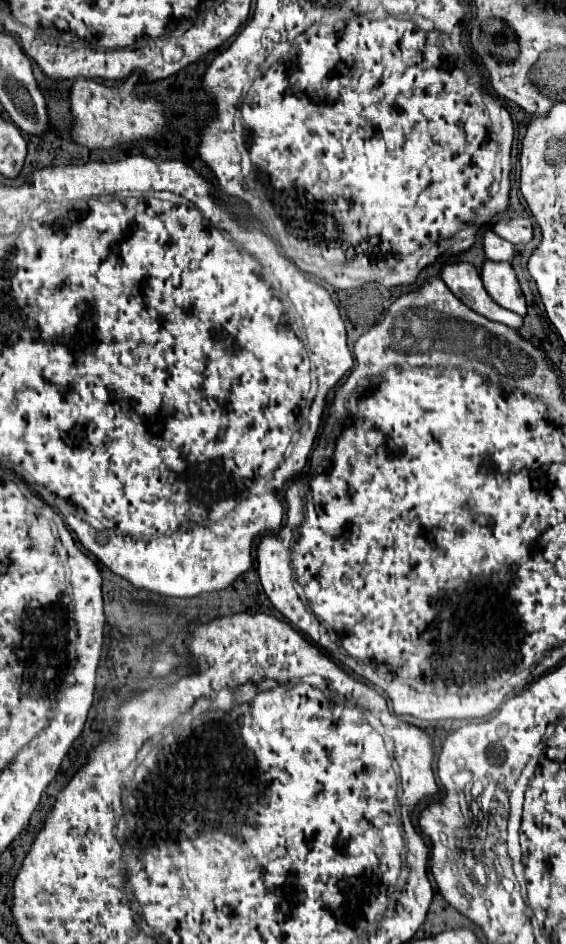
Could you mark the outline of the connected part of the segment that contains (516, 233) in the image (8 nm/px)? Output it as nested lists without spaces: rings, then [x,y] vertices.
[[[512,218],[512,220],[500,220],[494,226],[494,232],[502,236],[504,240],[512,242],[514,246],[524,246],[532,242],[534,238],[534,228],[528,218]]]

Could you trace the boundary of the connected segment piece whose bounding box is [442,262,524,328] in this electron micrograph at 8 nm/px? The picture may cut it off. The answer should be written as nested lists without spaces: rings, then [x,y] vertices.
[[[448,262],[442,270],[442,280],[454,292],[454,296],[458,300],[462,300],[476,314],[480,314],[488,320],[494,320],[494,322],[502,322],[510,328],[522,326],[522,322],[524,322],[522,316],[496,306],[496,302],[492,302],[492,298],[488,298],[488,292],[482,286],[480,274],[472,264]]]

